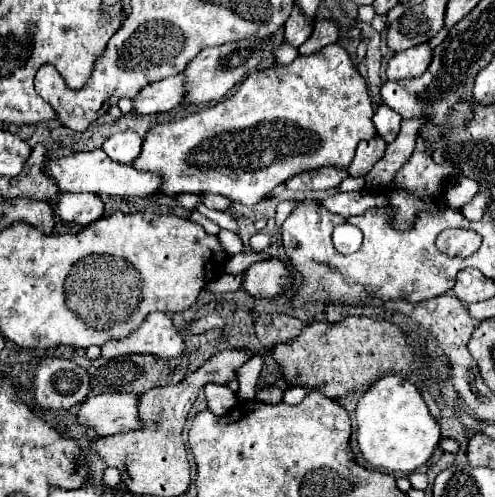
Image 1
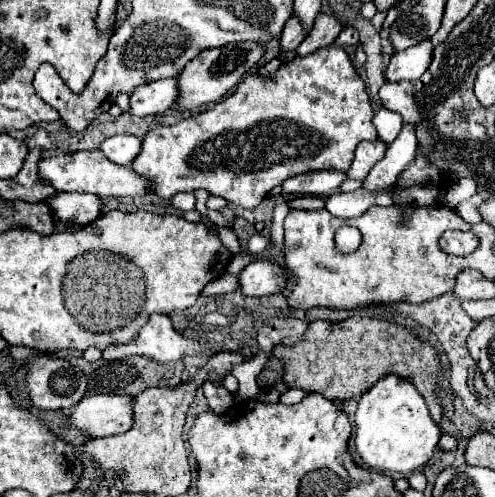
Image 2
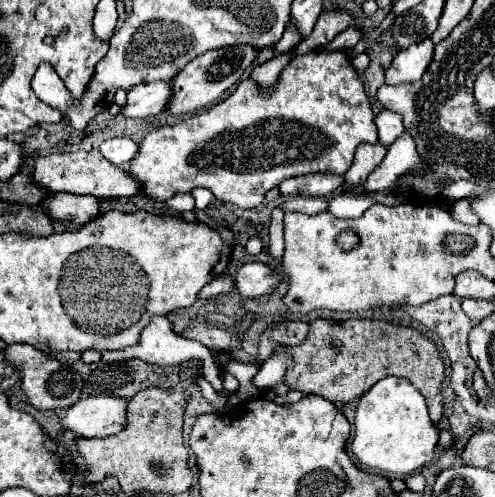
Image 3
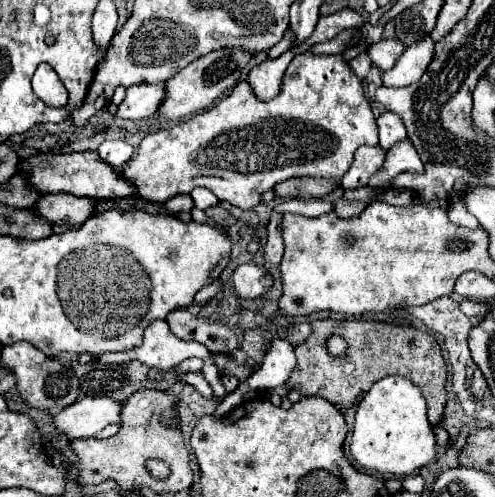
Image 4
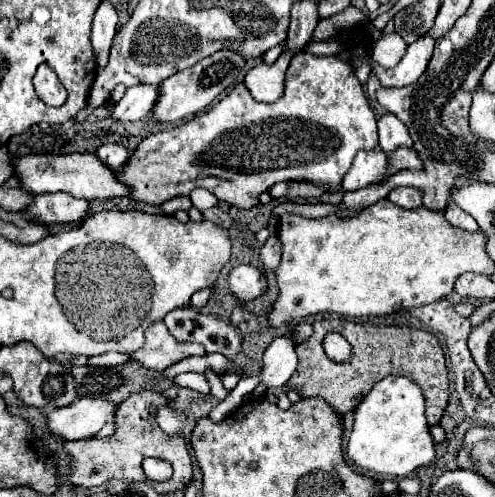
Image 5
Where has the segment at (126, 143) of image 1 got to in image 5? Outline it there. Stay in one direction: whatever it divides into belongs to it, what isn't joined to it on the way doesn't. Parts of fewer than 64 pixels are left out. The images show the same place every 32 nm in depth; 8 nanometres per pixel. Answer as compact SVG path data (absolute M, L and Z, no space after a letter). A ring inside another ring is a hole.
M106 142L96 150L96 154L104 164L108 164L110 170L118 172L122 164L132 156L132 150L122 142Z

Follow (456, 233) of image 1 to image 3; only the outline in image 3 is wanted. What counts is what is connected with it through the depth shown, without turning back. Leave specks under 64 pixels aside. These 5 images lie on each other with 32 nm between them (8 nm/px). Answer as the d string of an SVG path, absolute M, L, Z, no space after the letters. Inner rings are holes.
M448 234L444 240L444 248L454 254L464 254L474 248L474 242L472 242L472 236L466 236L466 234Z

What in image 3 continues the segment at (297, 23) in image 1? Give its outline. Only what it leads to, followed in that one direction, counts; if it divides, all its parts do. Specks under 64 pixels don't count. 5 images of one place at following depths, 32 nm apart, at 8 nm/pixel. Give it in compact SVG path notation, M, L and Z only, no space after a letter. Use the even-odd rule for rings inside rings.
M290 20L290 22L288 22L288 28L284 30L282 40L276 44L274 56L284 54L284 52L288 52L288 50L294 50L294 48L300 44L300 40L302 40L302 36L300 36L300 32L296 32L296 24L292 24L292 20Z

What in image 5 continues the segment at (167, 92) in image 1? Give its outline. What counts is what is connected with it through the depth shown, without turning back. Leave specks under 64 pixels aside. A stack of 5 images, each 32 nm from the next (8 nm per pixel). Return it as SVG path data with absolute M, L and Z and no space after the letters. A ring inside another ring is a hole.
M146 84L130 86L124 98L114 106L112 118L114 120L142 120L150 116L156 104L156 96L160 96L158 88L160 86L146 86Z

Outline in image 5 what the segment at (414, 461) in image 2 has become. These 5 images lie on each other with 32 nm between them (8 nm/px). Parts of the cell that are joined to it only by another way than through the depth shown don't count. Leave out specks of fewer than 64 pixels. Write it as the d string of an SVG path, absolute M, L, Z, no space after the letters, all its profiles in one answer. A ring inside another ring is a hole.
M386 376L374 384L356 408L348 456L354 466L392 478L406 478L416 468L428 466L434 460L434 440L424 416L424 396L412 380Z

